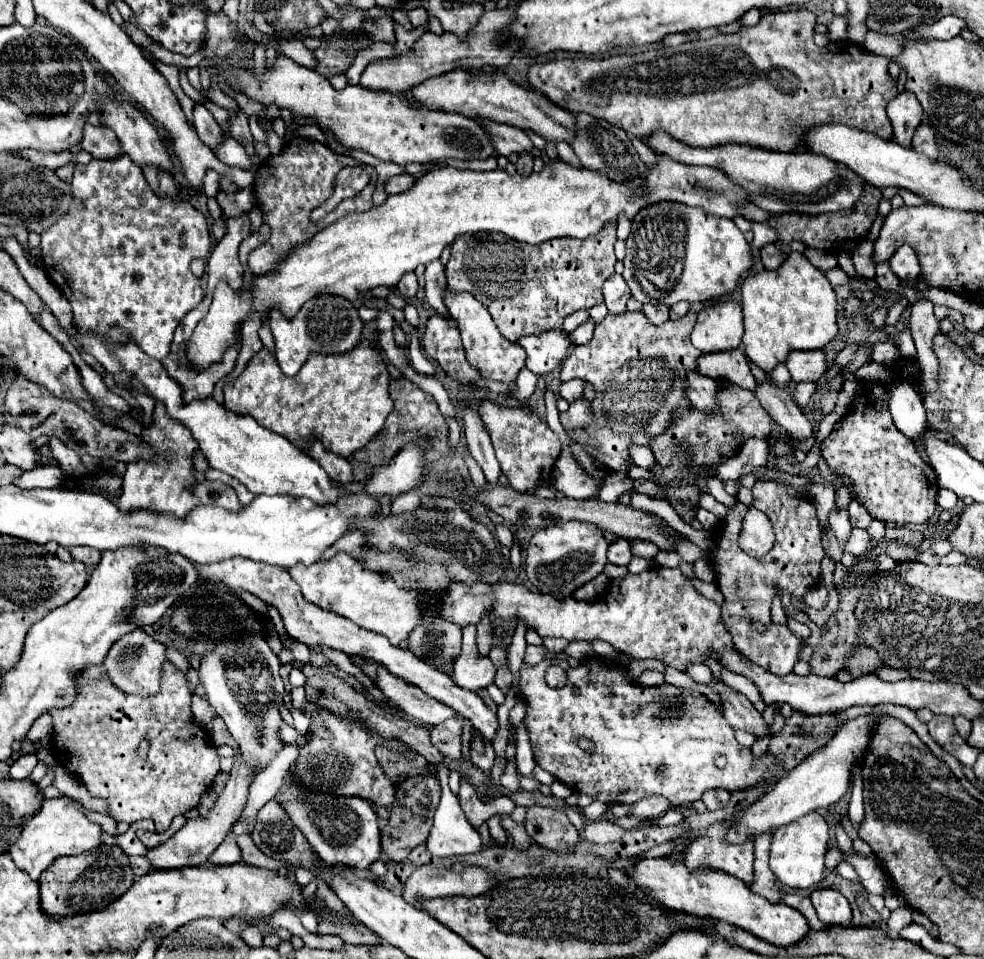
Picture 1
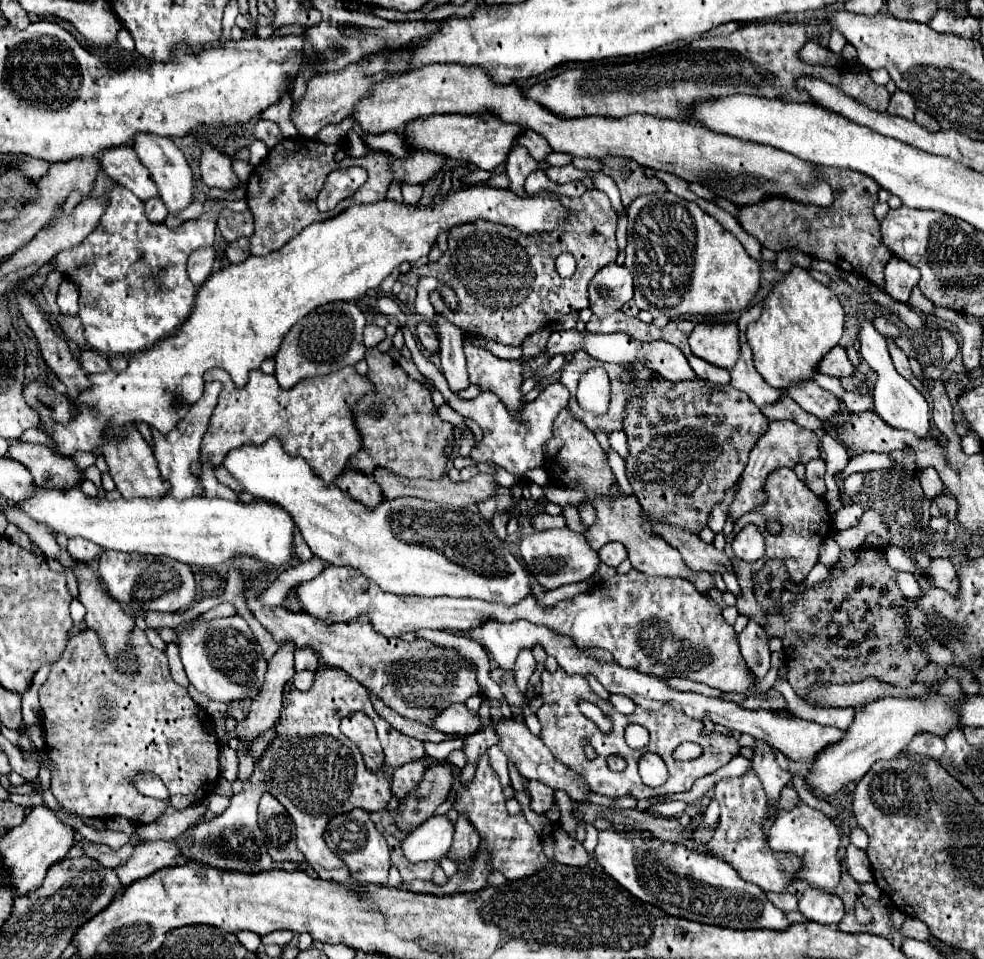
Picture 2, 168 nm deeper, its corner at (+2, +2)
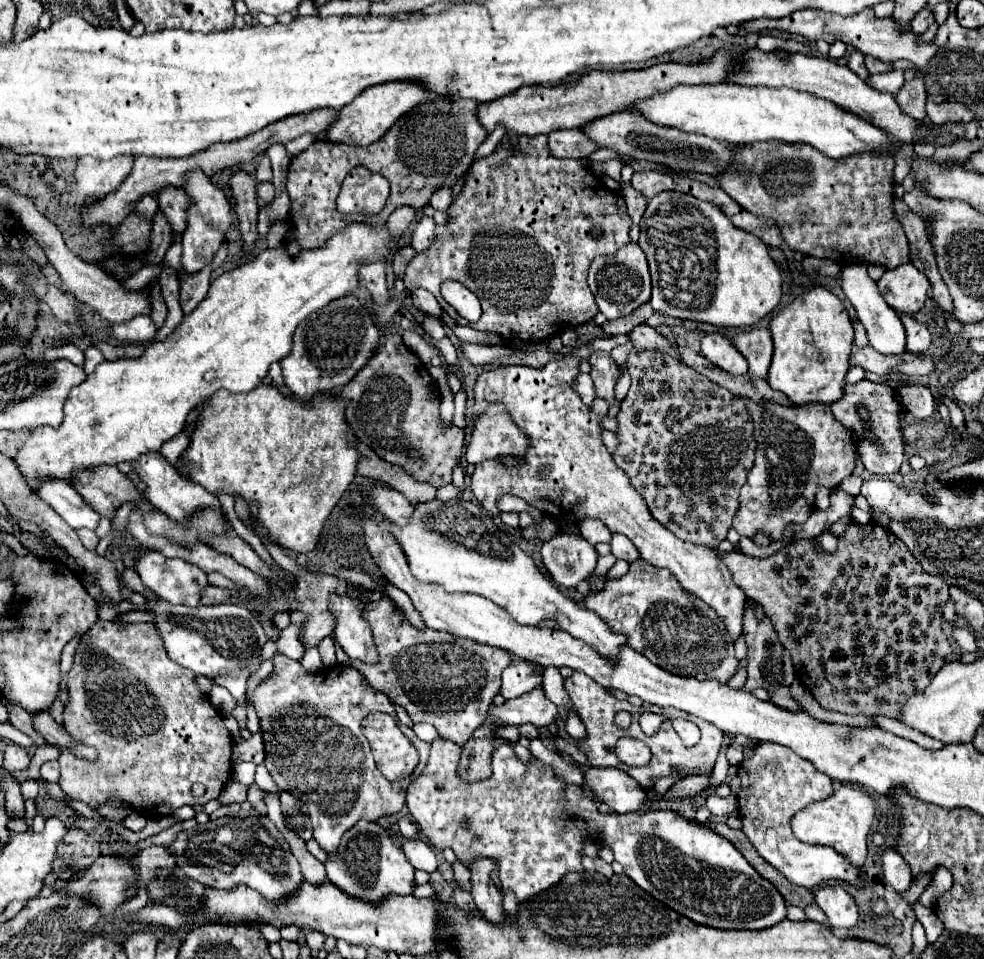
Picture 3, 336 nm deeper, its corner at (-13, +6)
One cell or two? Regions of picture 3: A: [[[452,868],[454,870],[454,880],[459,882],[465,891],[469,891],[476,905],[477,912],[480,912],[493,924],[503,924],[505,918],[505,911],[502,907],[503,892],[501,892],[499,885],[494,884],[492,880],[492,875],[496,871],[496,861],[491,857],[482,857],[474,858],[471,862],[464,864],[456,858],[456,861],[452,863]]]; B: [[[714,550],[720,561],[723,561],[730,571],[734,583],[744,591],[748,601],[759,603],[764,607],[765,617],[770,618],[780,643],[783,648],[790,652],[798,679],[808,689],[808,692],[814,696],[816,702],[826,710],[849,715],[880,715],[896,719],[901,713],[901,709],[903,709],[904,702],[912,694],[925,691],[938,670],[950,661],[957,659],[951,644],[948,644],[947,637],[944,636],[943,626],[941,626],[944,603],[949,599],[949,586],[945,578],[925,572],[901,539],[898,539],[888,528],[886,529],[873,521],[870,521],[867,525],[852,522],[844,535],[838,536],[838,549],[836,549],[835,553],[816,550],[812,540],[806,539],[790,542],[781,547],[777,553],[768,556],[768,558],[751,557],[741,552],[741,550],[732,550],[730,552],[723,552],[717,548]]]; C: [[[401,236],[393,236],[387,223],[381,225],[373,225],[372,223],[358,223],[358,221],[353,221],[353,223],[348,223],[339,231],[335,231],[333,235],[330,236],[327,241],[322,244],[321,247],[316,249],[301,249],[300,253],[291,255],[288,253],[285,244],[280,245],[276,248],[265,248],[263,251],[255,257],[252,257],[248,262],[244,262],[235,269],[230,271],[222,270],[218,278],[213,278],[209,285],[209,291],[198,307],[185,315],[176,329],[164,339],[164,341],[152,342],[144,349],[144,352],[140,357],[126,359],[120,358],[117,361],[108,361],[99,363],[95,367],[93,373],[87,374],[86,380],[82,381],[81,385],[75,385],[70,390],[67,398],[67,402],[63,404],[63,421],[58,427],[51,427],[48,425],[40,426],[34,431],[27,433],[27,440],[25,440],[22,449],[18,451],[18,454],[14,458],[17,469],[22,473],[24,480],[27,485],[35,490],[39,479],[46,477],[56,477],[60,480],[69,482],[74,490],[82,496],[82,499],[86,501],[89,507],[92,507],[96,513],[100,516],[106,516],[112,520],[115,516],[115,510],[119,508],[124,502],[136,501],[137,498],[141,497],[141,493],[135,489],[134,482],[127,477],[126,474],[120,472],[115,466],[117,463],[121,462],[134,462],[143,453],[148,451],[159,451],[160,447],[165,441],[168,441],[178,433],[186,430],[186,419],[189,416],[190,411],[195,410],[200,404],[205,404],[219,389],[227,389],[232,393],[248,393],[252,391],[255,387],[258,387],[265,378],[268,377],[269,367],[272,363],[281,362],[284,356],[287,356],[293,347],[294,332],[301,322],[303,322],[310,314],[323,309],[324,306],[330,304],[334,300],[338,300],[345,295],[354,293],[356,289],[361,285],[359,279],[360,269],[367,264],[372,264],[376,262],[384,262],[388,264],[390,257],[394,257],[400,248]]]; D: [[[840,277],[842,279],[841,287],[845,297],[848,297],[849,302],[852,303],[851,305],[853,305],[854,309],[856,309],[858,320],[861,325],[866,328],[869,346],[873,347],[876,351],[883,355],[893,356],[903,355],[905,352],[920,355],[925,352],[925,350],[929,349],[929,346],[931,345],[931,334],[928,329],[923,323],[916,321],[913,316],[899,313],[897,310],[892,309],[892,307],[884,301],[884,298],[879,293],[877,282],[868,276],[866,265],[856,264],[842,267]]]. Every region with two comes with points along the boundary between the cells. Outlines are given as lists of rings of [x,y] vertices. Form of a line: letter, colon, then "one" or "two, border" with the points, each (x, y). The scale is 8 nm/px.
A: two, border (467, 864), (466, 867), (469, 870), (470, 876), (469, 892)
B: one
C: two, border (114, 466), (103, 463), (96, 464), (93, 467), (79, 467), (73, 473), (69, 482)
D: two, border (900, 313), (898, 316), (905, 331), (906, 351)

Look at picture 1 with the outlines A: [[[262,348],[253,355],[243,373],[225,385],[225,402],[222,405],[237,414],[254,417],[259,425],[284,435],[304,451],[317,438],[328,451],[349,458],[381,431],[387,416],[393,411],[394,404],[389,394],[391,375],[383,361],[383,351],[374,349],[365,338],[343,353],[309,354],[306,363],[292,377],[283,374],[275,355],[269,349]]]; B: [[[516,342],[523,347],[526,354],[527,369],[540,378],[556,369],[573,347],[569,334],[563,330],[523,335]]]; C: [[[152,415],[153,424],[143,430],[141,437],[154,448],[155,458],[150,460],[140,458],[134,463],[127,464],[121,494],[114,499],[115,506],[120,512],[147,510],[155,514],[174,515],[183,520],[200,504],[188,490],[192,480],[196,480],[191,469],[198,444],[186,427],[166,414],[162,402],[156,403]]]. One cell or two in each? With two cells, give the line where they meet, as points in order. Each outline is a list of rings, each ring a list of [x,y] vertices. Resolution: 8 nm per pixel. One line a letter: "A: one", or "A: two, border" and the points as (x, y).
A: one
B: one
C: one

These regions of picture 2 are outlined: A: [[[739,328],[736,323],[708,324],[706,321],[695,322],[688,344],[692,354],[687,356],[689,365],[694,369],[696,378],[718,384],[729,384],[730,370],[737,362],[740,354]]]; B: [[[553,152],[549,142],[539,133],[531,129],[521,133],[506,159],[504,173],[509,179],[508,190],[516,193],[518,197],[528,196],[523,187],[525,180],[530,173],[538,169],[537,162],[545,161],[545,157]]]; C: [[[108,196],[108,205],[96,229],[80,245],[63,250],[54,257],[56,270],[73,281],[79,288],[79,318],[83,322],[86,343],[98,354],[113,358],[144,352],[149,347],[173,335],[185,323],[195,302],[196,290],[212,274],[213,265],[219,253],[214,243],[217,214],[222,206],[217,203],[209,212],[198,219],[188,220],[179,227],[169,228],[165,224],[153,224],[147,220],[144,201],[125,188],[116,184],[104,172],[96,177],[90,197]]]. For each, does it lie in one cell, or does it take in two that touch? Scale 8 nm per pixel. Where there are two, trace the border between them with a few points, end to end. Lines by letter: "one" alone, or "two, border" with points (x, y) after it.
A: two, border (691, 354), (695, 354), (716, 366), (729, 370)
B: two, border (515, 143), (520, 143), (537, 161)
C: two, border (212, 245), (199, 247), (186, 260), (186, 275), (197, 288)

